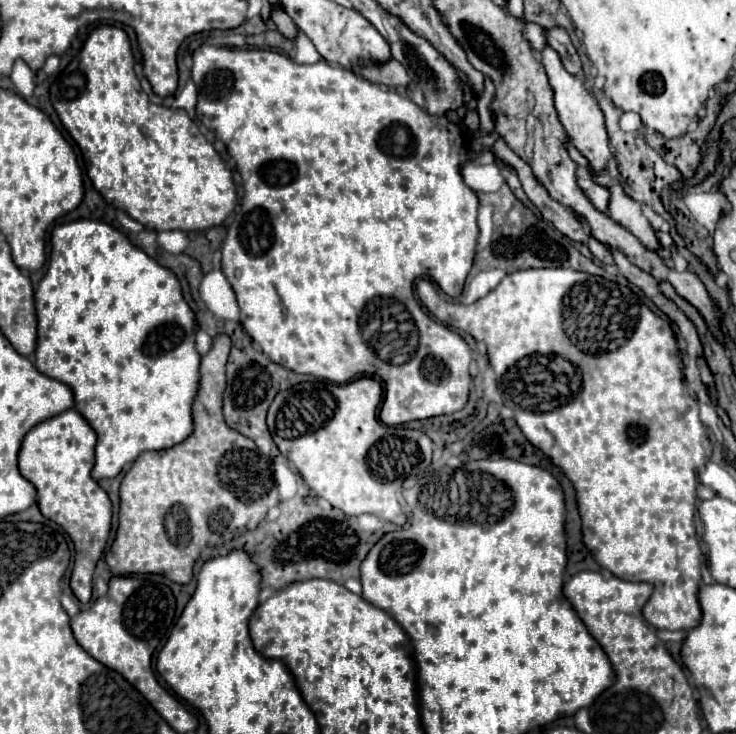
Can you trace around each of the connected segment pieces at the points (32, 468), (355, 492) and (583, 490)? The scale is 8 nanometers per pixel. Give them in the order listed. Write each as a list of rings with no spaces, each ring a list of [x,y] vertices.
[[[71,408],[31,428],[19,450],[19,472],[37,488],[37,506],[41,514],[59,524],[75,544],[75,564],[69,586],[83,604],[91,598],[93,570],[103,554],[111,528],[111,502],[91,478],[95,440],[97,436],[93,428],[77,410]]]
[[[369,376],[347,384],[301,382],[275,396],[267,426],[279,452],[293,462],[317,496],[349,516],[367,512],[403,526],[407,520],[399,504],[403,480],[417,472],[421,462],[429,466],[433,442],[425,432],[381,424],[377,420],[379,402],[381,384]]]
[[[537,268],[517,270],[513,274],[507,274],[501,284],[491,290],[487,296],[479,298],[473,304],[457,304],[457,302],[445,302],[439,298],[435,286],[429,280],[419,280],[417,296],[427,306],[427,310],[439,318],[443,324],[453,326],[457,330],[463,330],[471,334],[477,342],[483,342],[487,346],[487,358],[491,368],[497,374],[497,386],[505,394],[505,406],[509,406],[515,412],[515,422],[519,430],[525,434],[525,438],[539,448],[543,454],[551,458],[555,466],[563,470],[563,474],[573,482],[575,496],[577,496],[577,508],[581,516],[581,534],[583,544],[593,554],[595,562],[609,572],[613,572],[617,578],[631,580],[631,582],[647,582],[653,586],[653,594],[643,606],[643,618],[653,628],[665,628],[665,630],[691,630],[701,620],[701,608],[697,602],[697,590],[701,584],[701,548],[695,536],[693,526],[693,512],[695,512],[695,468],[705,464],[705,446],[709,444],[705,436],[705,426],[699,420],[699,406],[697,400],[689,396],[687,386],[683,384],[681,374],[681,356],[677,342],[673,338],[673,330],[665,320],[655,316],[647,306],[639,304],[637,296],[627,288],[619,286],[617,282],[591,276],[585,272],[577,272],[569,268]]]

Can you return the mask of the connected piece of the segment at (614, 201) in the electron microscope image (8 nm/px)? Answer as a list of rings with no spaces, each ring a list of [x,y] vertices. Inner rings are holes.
[[[603,170],[603,172],[591,172],[591,176],[599,184],[609,186],[609,190],[611,190],[611,204],[609,204],[609,212],[607,214],[615,222],[619,222],[621,226],[625,226],[633,236],[637,236],[649,250],[657,250],[659,248],[659,242],[655,238],[655,232],[653,232],[651,224],[649,224],[649,220],[643,214],[643,206],[639,202],[631,200],[623,192],[621,184],[617,180],[611,180],[609,178],[607,170]]]

